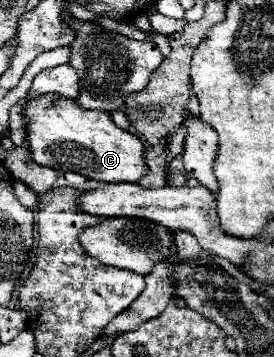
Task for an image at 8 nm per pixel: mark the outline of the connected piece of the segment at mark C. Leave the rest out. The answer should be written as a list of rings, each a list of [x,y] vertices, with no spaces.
[[[42,94],[30,98],[22,114],[26,116],[26,140],[36,164],[60,170],[78,172],[100,184],[136,182],[146,174],[144,146],[138,136],[118,128],[104,110],[84,110],[72,98]]]

